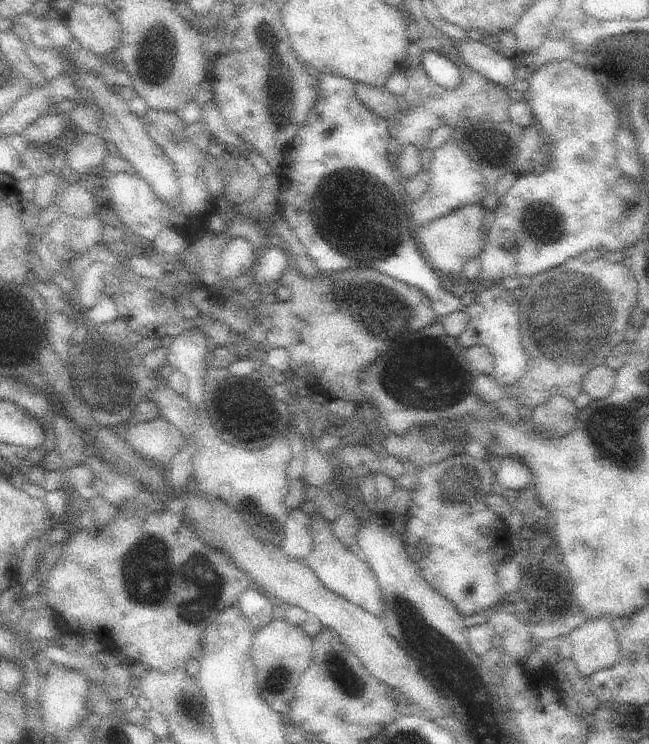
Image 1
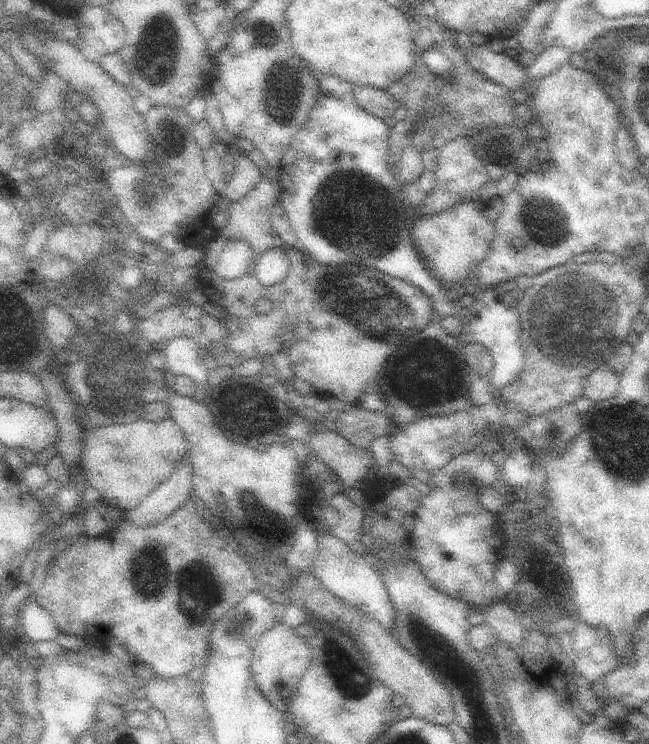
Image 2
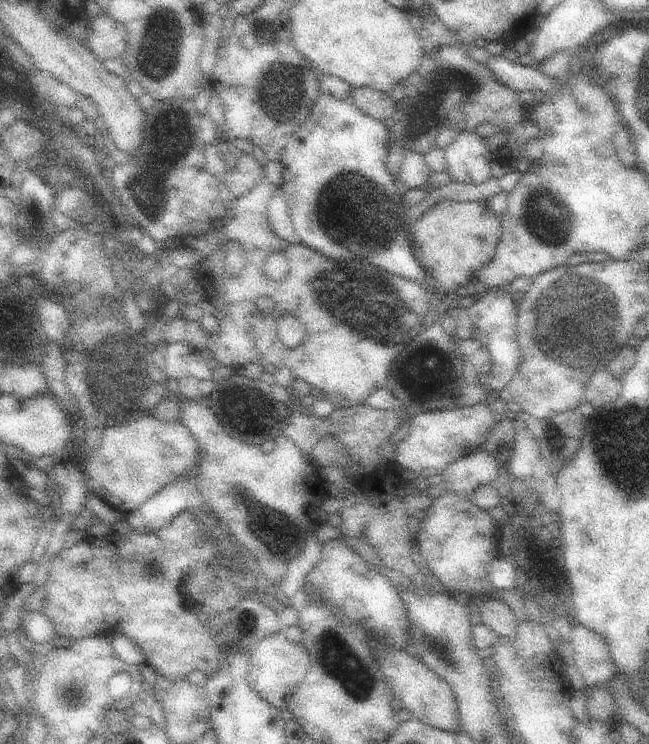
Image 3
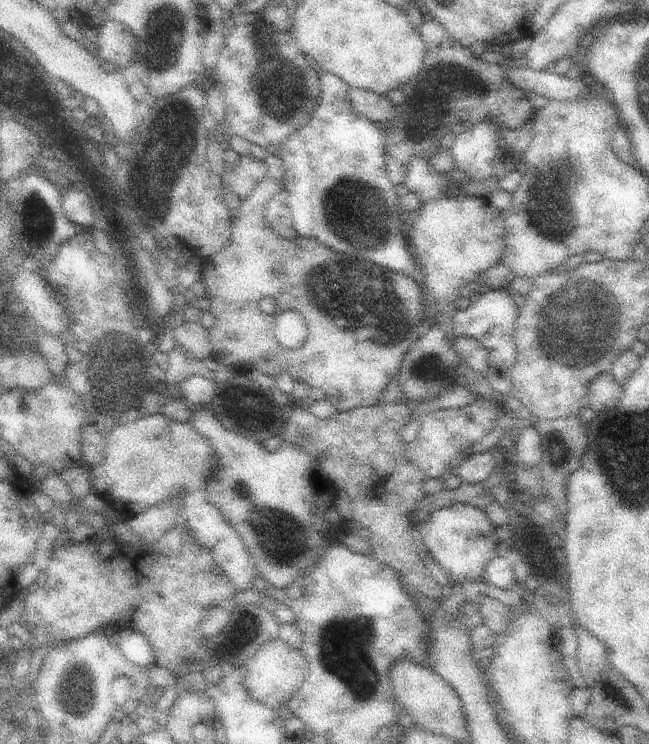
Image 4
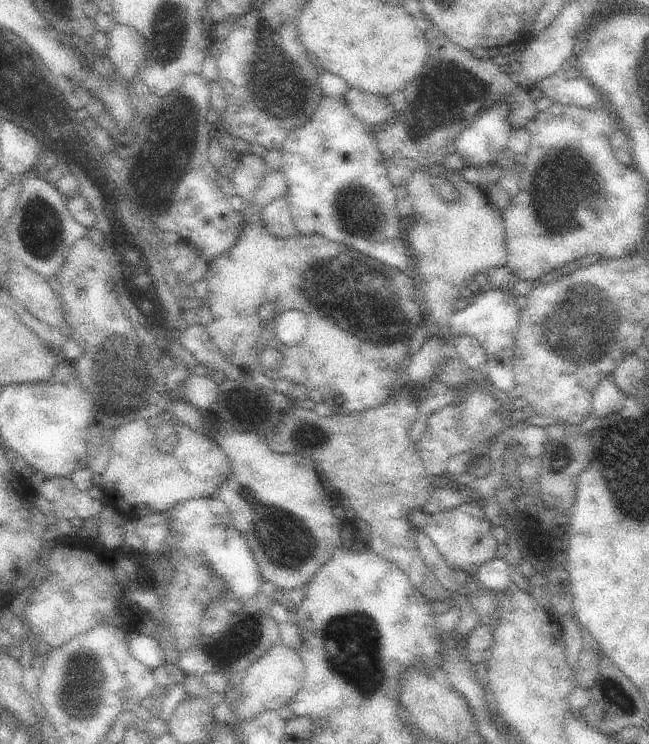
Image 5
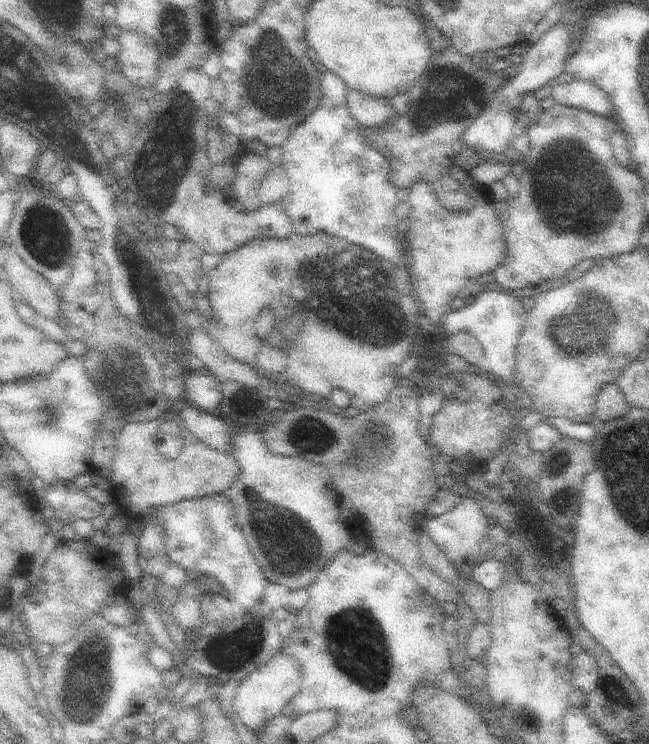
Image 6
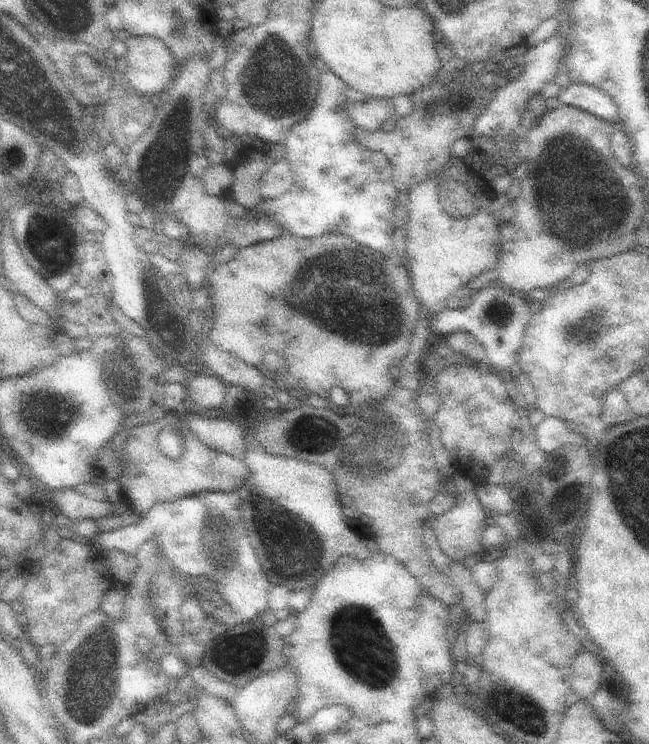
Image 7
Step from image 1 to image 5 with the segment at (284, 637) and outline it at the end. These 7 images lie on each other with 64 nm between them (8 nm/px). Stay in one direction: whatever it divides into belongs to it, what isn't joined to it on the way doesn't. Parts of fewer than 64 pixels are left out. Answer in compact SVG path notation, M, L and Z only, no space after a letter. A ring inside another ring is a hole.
M283 642L267 648L267 652L247 668L247 674L241 680L243 698L239 704L239 714L245 716L247 710L249 712L261 712L261 710L277 712L279 708L287 706L293 700L293 696L299 692L299 688L305 680L303 668L305 668L305 664L301 662L301 656L293 648L287 648Z

